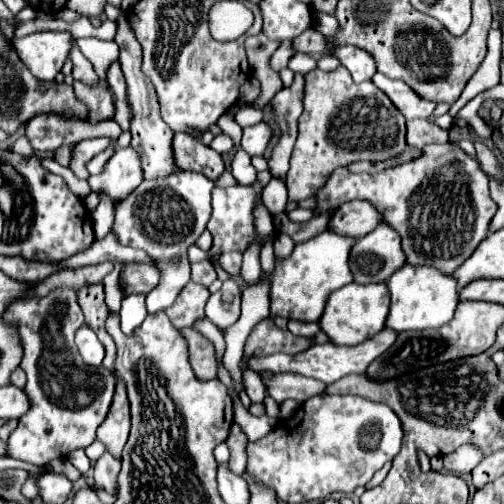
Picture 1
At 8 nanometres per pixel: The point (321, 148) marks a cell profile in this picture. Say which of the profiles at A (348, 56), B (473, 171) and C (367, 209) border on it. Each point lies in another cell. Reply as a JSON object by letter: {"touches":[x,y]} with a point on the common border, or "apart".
{"A":{"touches":[351,75]},"B":{"touches":[329,177]},"C":"apart"}

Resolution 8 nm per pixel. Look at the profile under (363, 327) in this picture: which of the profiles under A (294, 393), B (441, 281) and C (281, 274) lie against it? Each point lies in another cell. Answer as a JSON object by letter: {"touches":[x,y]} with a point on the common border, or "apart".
{"A":"apart","B":{"touches":[389,303]},"C":{"touches":[331,295]}}

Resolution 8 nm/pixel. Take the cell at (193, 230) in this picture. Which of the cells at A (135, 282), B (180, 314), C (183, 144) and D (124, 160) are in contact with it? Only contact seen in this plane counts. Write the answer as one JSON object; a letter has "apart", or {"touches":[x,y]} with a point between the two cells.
{"A":{"touches":[159,281]},"B":{"touches":[176,298]},"C":{"touches":[197,172]},"D":{"touches":[130,194]}}

